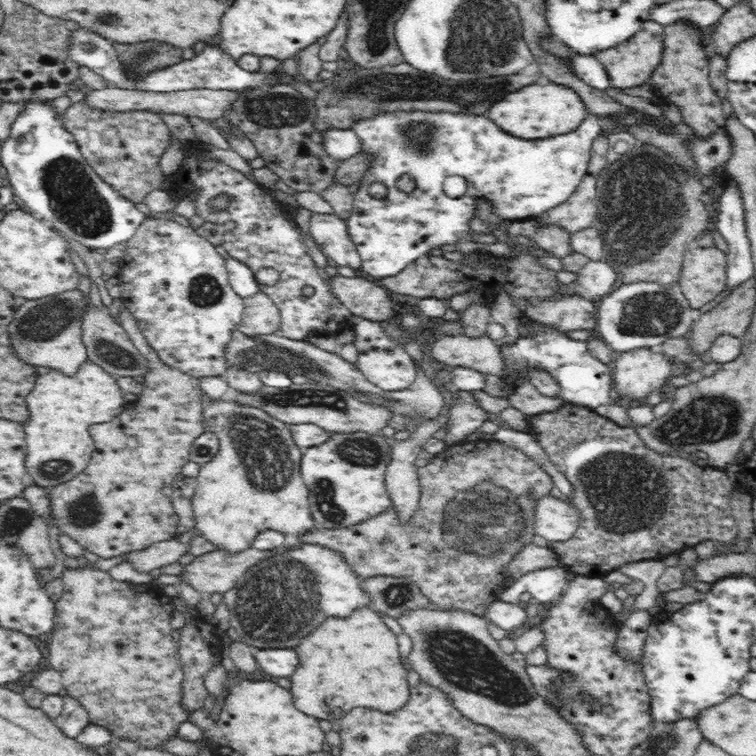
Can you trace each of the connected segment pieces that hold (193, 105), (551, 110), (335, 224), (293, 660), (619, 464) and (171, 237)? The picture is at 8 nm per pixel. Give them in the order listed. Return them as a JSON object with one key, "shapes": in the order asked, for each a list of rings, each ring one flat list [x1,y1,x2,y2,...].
{"shapes":[[[108,86,106,88,101,89,92,89,88,92,88,94,85,97,84,101,87,101,88,105,94,106,96,109,104,109,105,111,114,111,114,112,126,112,126,111,152,111,153,113,160,114,160,113,168,113,168,114,180,114,182,116,196,116,196,118,201,119,208,119,208,120,214,120,214,118,220,118,223,117,223,112,226,109,229,109,229,106,231,105,231,102,233,100,236,100,242,93,245,93,247,90,242,91,215,91,210,89,192,89,192,90,182,90,182,91,176,91,176,92,150,92,146,90,128,90,126,88,118,88,116,86]],[[532,84,526,88,520,88,514,94,504,96,500,102,496,102,486,115,495,121,504,132,512,132,512,136,524,140,536,140,551,136,564,135,580,126,586,114,586,104,580,102,580,96,572,88,564,88,558,84,546,84,540,86]],[[313,213,310,216,310,234,323,254,338,266,361,267,362,259,348,234,347,224,335,213]],[[271,648,271,650,255,649,254,658,257,666,262,668,266,674,286,678,292,676,298,662,298,654,292,649]],[[564,404,560,409,529,416,529,426,530,434,571,483,573,493,568,500,581,516,574,538,548,545,567,572,600,577,627,562,658,556,667,558,668,554,682,548,690,549,694,544,708,540,730,544,735,538,738,527,732,517,730,496,737,485,724,469,694,463,689,458,656,454,645,447,632,427,619,426,584,405]],[[148,217,135,235,125,242,124,256,118,261,118,266,122,306,130,311,160,360,194,378,223,377,227,367,224,348,242,320,246,302,231,287,225,260,215,246,190,227,172,220]]]}

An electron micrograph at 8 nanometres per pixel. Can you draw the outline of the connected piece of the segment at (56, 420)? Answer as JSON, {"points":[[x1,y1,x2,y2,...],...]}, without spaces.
{"points":[[90,361,84,363,74,376,66,376,59,370,50,369,47,374,40,375,38,380,40,384,35,384,36,392,32,392,32,396,28,396,26,400,28,410,32,412,31,422,24,425,27,445,26,470,28,482,46,489,69,482,86,469,96,448,88,430,96,424,106,423,118,417,124,412,126,402,117,377]]}

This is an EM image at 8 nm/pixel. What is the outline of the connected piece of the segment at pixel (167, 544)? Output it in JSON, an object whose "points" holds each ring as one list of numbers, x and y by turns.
{"points":[[174,538,156,542,146,550,128,552,123,557,138,572,149,573,154,568,178,562,178,559,188,552,190,552,188,544,181,544]]}

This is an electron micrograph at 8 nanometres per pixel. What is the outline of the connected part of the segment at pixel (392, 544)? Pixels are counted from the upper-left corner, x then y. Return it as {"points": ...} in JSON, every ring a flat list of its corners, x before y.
{"points":[[494,440,465,441,458,445,446,447,443,452,435,455,426,466,419,468,417,474,419,475,420,502,417,504,416,512,412,512,412,516,408,517,405,522,400,519,398,509,392,507,388,508,386,512,380,512,378,516,372,516,372,518,348,528,322,528,316,526,314,529,309,529,308,532,298,536,300,543,298,549,307,544,316,544,317,547,328,548,329,551,340,555,341,560,360,580,379,578,379,576,400,576,400,578,408,579,409,583,416,586,417,590,432,602,432,606,448,609,448,611,470,612,482,617,486,608,490,607,496,600,500,600,500,593,504,592,505,589,504,582,508,580,512,559,528,547,528,544,536,544,536,531,533,526,533,520,536,520,536,503,543,496,550,494,555,482,552,481,551,474,547,472,544,460,539,460,539,457,528,455,523,450,518,450,513,446,504,445,503,442]]}

